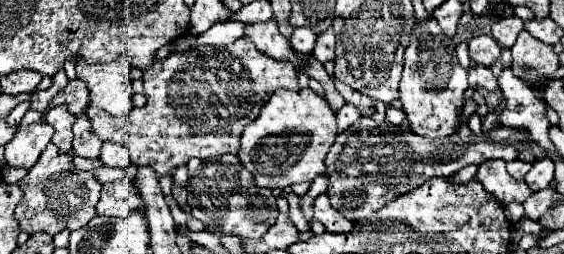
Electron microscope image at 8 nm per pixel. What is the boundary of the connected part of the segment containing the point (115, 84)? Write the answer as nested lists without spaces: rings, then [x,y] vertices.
[[[119,56],[113,62],[95,64],[79,58],[75,72],[89,88],[91,106],[97,106],[113,116],[125,116],[133,108],[133,82],[129,68],[131,66],[125,56]]]

